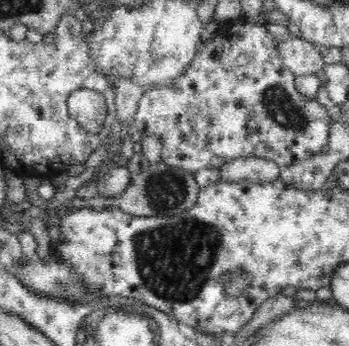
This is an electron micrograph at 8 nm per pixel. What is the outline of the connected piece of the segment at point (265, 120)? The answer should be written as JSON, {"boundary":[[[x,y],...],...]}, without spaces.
{"boundary":[[[243,16],[239,20],[235,20],[235,22],[220,23],[215,36],[199,48],[193,64],[189,65],[170,85],[161,85],[160,87],[153,85],[144,91],[143,96],[138,102],[138,109],[133,120],[135,135],[140,138],[144,135],[160,136],[162,138],[162,160],[165,161],[165,164],[171,167],[185,168],[193,175],[202,168],[221,168],[226,162],[241,157],[263,157],[263,159],[275,161],[279,167],[286,167],[321,153],[321,148],[332,141],[332,126],[329,124],[329,113],[325,106],[319,103],[316,98],[308,99],[299,93],[294,84],[295,76],[293,72],[282,64],[281,56],[278,54],[278,50],[276,50],[276,42],[275,36],[269,33],[264,21],[257,23],[255,17]]]}

